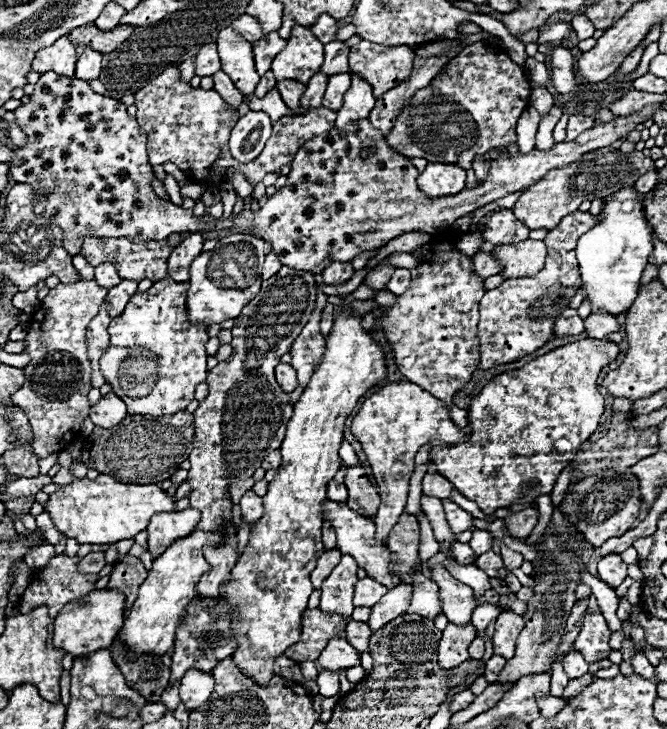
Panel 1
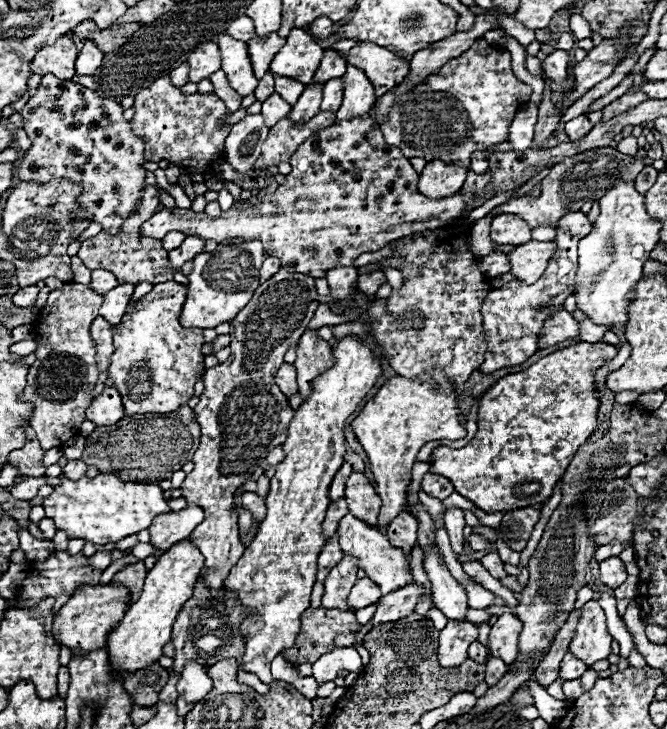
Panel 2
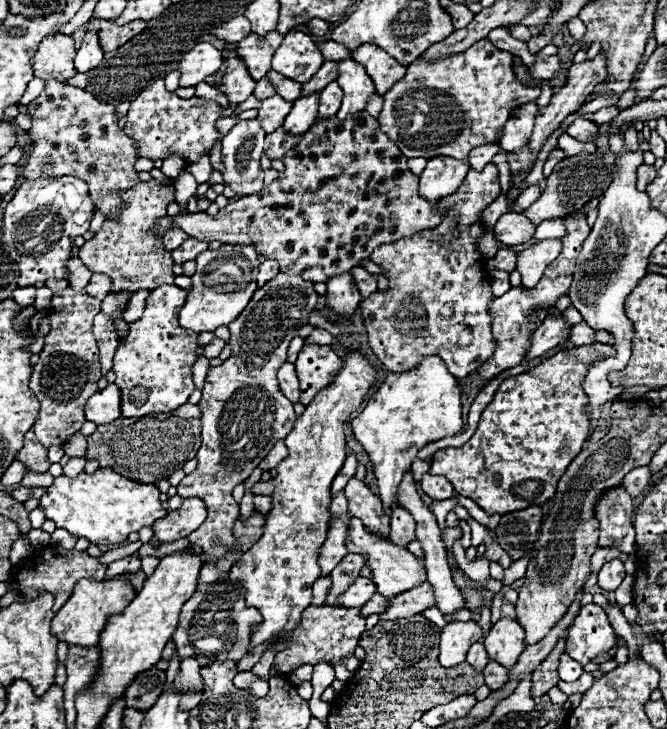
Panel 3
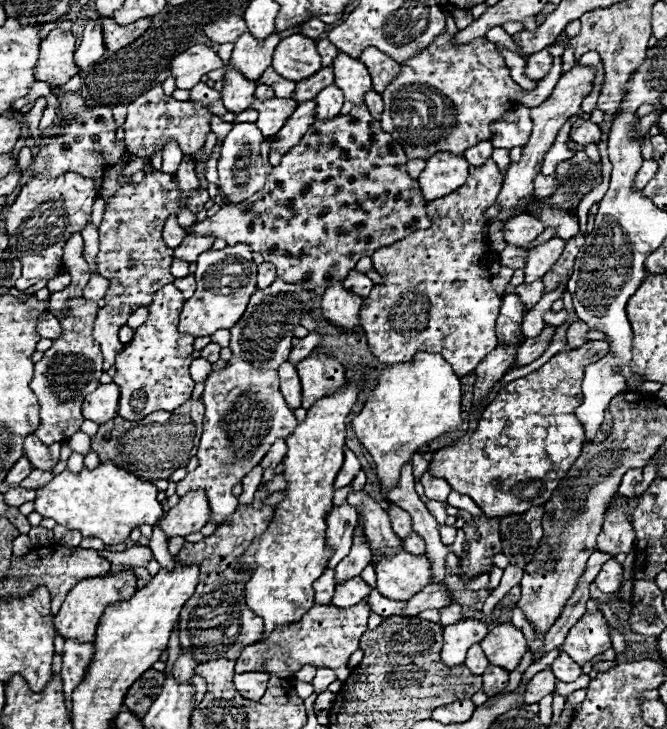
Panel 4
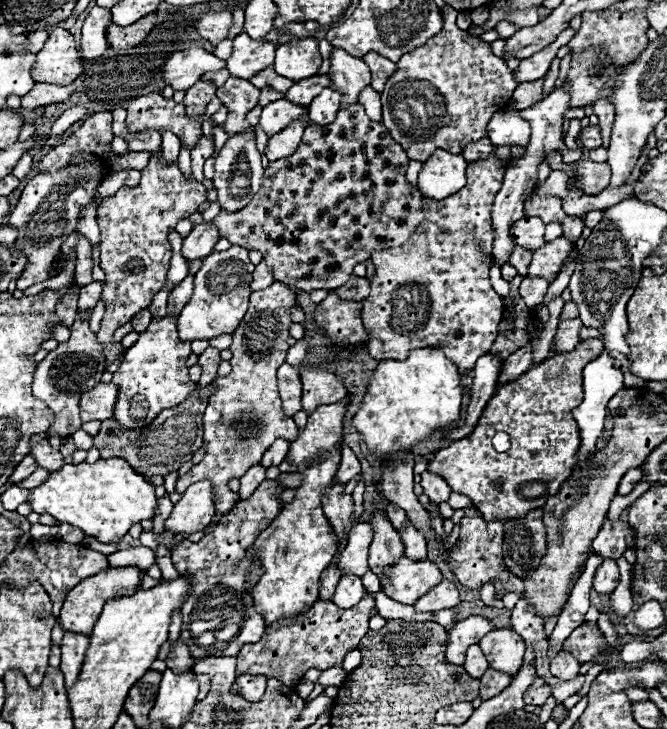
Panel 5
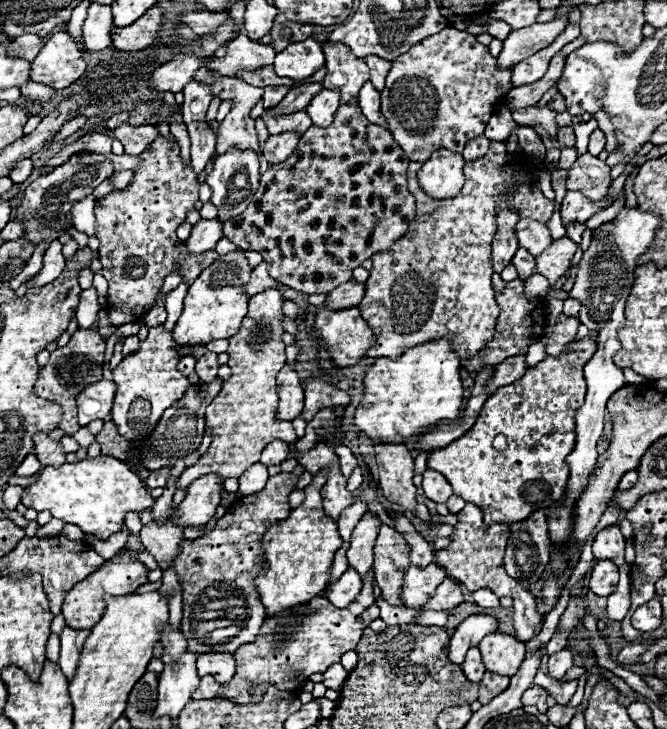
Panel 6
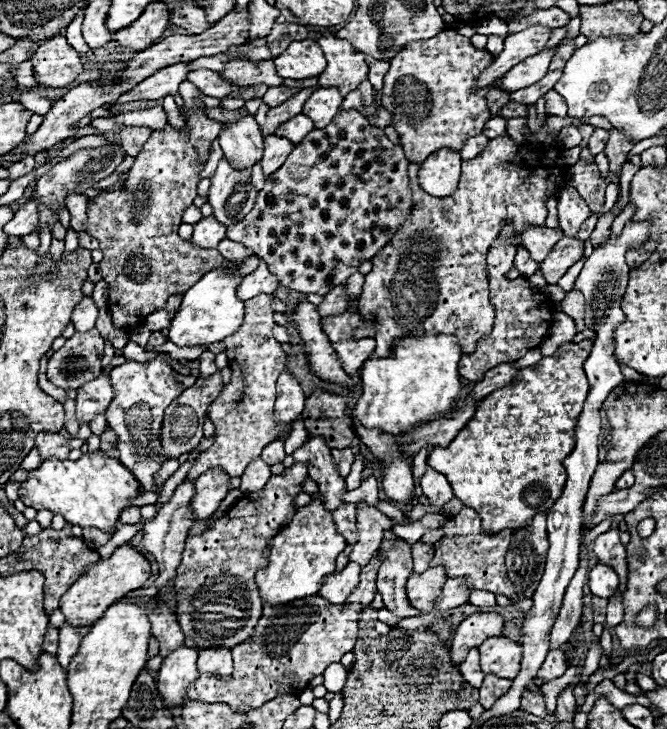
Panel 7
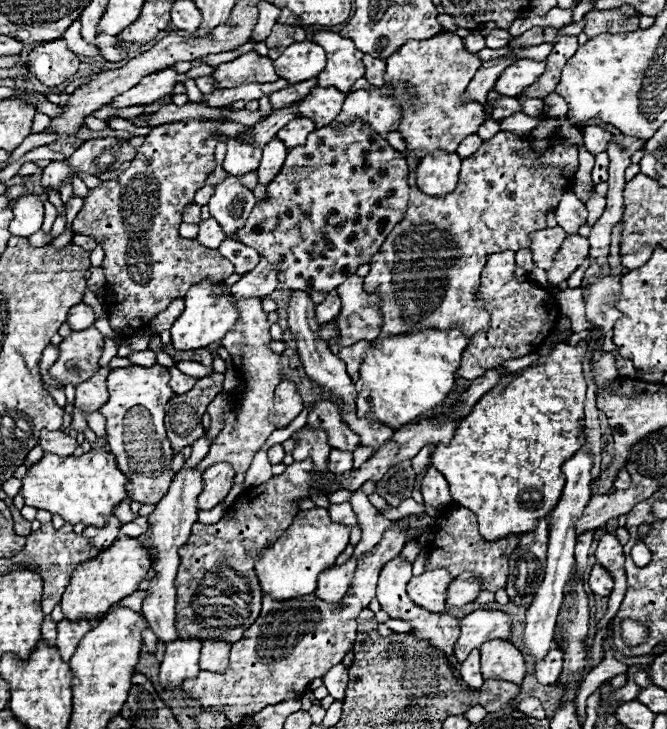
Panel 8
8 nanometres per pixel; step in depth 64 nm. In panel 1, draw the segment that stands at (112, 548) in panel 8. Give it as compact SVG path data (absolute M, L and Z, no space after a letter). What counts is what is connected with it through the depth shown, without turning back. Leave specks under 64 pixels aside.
M92 590L86 598L66 604L60 614L54 618L54 646L72 654L84 656L102 648L110 648L118 628L124 624L124 602L126 596L116 590Z

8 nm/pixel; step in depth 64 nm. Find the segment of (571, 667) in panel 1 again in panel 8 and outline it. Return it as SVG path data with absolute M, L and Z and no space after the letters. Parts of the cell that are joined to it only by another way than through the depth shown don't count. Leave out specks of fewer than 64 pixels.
M556 648L548 650L546 658L534 666L534 672L536 672L536 678L540 684L544 684L544 686L554 684L562 672L562 652L558 652Z

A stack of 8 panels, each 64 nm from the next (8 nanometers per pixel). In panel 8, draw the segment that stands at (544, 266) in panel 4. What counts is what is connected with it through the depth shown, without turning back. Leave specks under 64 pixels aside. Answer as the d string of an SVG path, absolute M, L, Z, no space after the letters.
M580 234L568 236L556 254L554 266L548 270L548 282L552 282L552 284L564 282L578 266L584 264L584 260L588 258L588 252L590 252L588 238L584 238Z

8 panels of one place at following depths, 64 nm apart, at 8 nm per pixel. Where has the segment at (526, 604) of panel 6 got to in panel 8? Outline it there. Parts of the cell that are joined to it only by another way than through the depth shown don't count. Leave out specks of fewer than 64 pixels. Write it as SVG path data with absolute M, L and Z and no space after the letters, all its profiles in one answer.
M450 504L446 506L438 516L436 516L436 530L432 532L432 540L426 546L428 548L428 560L426 560L426 570L436 570L436 568L446 568L454 578L462 574L464 570L478 572L480 576L486 576L486 590L496 592L506 586L506 576L508 576L508 558L518 546L518 536L506 536L496 542L486 542L478 534L478 524L474 512Z

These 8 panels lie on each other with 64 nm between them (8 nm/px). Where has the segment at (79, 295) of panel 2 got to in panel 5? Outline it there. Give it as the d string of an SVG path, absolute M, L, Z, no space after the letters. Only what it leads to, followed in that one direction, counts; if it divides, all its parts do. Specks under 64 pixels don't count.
M78 318L70 332L72 332L70 340L60 344L56 350L48 352L46 360L42 360L38 364L38 370L34 374L34 384L32 384L34 396L44 400L48 404L48 408L54 410L54 414L56 414L56 422L50 426L46 436L50 432L56 432L60 438L68 438L70 434L80 430L82 422L80 422L80 414L78 414L78 398L86 390L94 388L100 382L100 376L104 374L104 352L102 352L104 348L98 342L96 334L90 332L88 322Z

